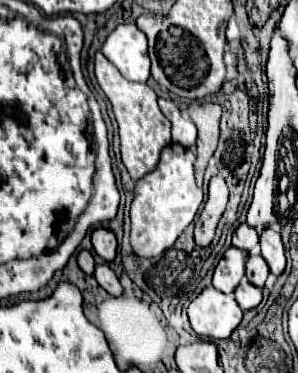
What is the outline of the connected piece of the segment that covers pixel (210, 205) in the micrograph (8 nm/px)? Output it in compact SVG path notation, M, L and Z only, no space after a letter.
M214 176L208 184L208 200L206 200L204 210L202 210L200 218L196 220L196 228L194 228L194 238L196 238L198 246L210 246L218 220L226 208L226 202L228 202L228 186L226 186L224 178Z

